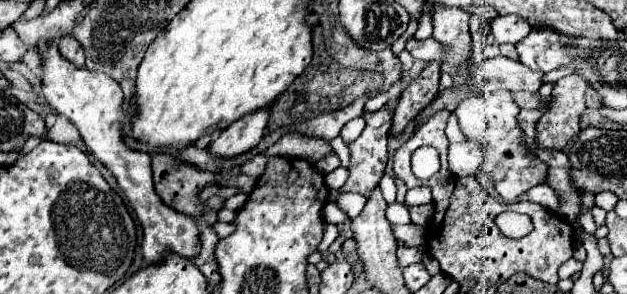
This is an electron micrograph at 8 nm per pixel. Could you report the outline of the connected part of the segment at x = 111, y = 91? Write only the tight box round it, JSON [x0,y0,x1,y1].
[40,42,198,264]

